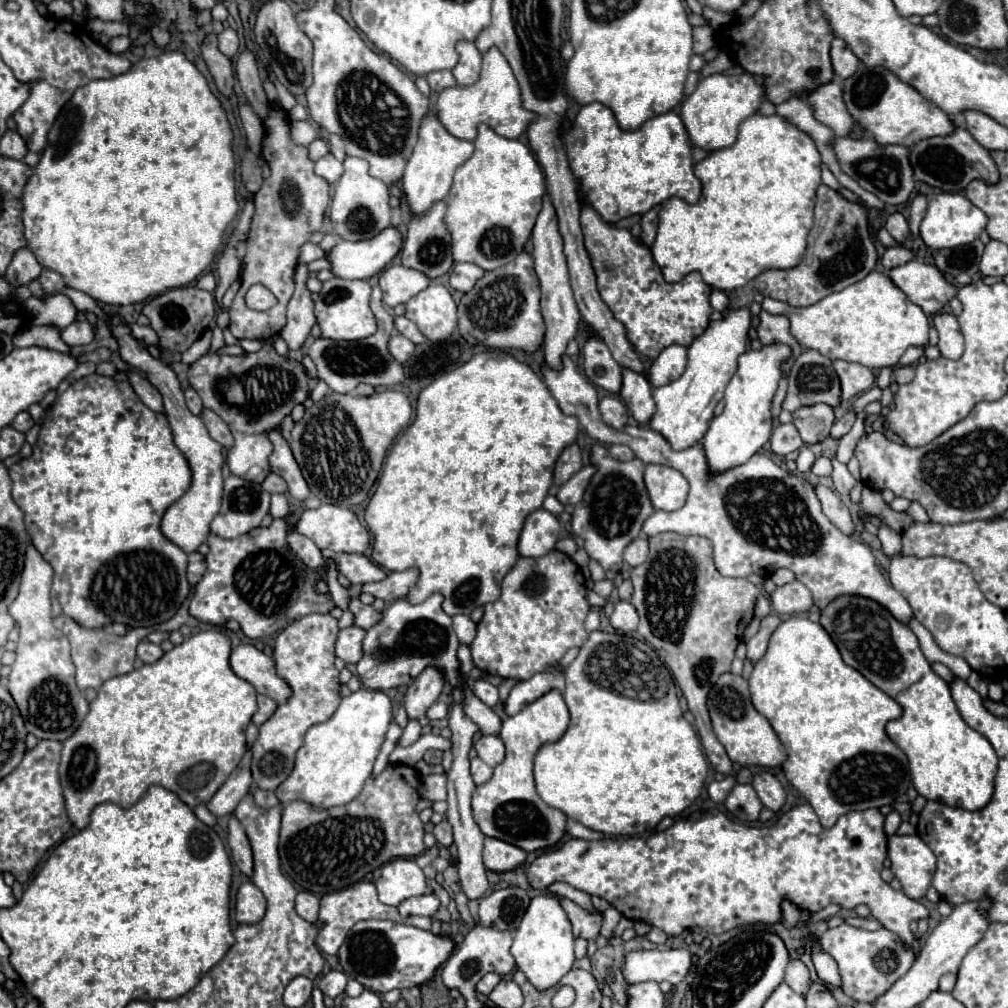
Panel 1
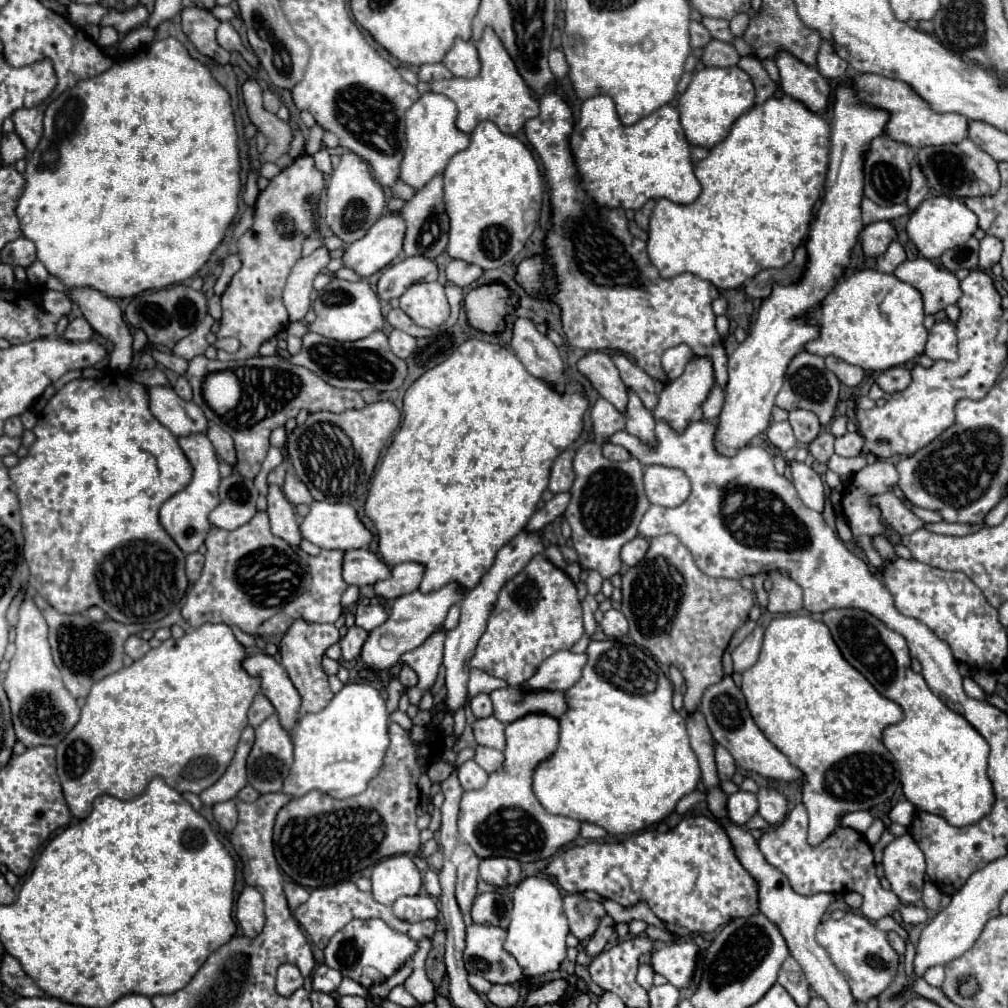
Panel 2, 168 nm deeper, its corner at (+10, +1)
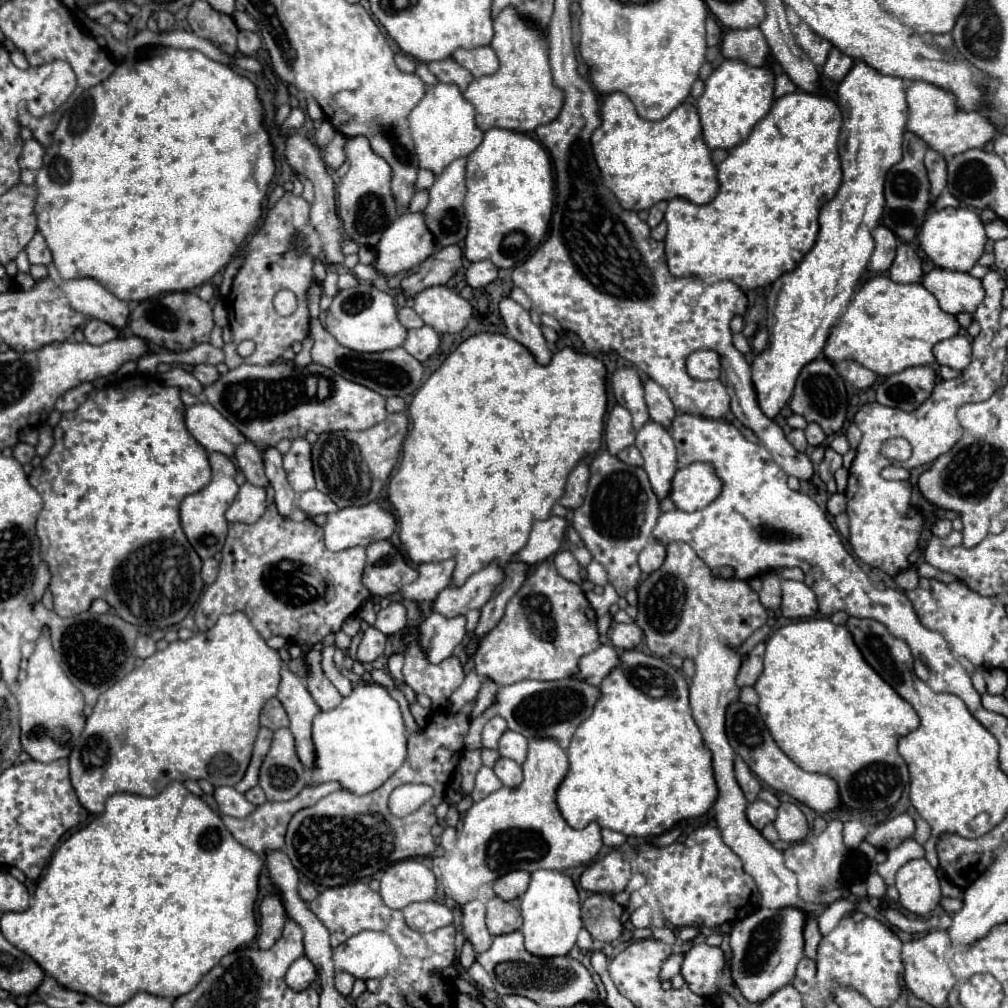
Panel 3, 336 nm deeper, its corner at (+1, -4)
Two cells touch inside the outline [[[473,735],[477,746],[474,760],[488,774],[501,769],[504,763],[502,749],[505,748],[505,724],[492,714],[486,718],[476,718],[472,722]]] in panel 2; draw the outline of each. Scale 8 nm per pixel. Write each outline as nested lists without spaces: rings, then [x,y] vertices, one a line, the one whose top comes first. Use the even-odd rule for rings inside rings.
[[[491,714],[490,717],[476,718],[472,723],[473,735],[478,745],[498,749],[498,751],[505,748],[505,724],[495,716]]]
[[[478,745],[474,748],[475,755],[474,760],[477,765],[480,765],[482,769],[488,774],[494,773],[501,769],[504,763],[504,755],[502,751],[493,749],[491,747],[485,747],[484,745]]]

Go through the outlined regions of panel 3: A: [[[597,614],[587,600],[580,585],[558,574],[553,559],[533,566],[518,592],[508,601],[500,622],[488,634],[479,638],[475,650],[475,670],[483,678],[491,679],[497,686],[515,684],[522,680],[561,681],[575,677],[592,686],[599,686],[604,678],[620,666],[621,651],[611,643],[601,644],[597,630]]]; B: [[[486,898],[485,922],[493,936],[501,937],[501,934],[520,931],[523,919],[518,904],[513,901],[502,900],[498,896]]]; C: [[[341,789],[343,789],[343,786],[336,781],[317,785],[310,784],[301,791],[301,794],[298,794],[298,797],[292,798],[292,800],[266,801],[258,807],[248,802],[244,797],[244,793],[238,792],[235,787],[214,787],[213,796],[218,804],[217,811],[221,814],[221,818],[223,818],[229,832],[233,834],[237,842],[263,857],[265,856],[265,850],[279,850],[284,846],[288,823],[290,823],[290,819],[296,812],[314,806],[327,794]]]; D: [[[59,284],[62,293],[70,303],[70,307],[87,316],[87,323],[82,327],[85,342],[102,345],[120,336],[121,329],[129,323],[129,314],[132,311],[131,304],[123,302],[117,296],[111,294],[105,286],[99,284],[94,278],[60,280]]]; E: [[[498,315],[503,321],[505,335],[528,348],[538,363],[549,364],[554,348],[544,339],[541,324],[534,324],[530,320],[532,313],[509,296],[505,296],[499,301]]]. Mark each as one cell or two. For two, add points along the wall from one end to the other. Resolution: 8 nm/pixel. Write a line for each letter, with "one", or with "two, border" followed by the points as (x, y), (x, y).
A: two, border (601, 645), (594, 651), (586, 654), (578, 662), (578, 671), (575, 676)
B: one
C: two, border (257, 808), (244, 817), (221, 815)
D: two, border (87, 319), (101, 319), (113, 325), (119, 331)
E: one

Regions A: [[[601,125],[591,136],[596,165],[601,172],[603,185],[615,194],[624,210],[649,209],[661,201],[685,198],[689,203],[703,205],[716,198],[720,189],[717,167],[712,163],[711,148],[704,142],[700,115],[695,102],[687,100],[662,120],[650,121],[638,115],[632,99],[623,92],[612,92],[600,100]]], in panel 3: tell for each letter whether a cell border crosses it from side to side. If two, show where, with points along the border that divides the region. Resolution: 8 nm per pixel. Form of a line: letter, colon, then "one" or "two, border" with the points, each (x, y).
A: one

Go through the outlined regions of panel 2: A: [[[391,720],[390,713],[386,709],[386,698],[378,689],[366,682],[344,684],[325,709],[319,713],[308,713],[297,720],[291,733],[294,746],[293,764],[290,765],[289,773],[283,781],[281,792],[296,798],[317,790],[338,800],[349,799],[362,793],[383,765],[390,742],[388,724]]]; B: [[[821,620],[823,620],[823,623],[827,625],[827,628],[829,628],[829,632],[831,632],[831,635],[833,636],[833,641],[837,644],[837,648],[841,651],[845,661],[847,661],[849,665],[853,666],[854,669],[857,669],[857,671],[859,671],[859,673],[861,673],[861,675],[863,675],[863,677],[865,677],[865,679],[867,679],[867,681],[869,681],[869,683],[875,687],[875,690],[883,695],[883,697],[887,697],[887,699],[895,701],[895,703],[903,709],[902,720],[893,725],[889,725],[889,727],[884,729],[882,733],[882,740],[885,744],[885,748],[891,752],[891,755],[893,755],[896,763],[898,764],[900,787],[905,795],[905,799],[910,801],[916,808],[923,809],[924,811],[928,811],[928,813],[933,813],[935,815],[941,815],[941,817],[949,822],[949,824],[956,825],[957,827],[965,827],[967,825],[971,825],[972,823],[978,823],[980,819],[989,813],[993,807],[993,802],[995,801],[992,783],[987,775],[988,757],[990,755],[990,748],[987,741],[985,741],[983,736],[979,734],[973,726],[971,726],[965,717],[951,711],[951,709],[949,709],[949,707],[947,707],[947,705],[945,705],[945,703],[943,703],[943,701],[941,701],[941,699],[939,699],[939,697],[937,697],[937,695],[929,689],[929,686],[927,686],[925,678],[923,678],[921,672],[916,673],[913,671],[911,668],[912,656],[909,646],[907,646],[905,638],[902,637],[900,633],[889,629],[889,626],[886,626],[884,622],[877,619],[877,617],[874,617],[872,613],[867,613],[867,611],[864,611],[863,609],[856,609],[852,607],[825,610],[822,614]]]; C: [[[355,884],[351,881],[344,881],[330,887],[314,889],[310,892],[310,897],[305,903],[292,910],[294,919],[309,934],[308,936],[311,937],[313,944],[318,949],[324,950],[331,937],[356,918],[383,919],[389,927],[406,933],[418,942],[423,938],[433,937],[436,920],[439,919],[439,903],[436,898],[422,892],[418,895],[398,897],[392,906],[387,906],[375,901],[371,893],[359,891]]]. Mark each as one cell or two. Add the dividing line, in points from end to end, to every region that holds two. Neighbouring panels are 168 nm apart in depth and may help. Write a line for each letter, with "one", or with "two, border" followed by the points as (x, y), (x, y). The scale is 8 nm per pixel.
A: one
B: one
C: two, border (392, 906), (391, 910), (404, 920), (435, 920)

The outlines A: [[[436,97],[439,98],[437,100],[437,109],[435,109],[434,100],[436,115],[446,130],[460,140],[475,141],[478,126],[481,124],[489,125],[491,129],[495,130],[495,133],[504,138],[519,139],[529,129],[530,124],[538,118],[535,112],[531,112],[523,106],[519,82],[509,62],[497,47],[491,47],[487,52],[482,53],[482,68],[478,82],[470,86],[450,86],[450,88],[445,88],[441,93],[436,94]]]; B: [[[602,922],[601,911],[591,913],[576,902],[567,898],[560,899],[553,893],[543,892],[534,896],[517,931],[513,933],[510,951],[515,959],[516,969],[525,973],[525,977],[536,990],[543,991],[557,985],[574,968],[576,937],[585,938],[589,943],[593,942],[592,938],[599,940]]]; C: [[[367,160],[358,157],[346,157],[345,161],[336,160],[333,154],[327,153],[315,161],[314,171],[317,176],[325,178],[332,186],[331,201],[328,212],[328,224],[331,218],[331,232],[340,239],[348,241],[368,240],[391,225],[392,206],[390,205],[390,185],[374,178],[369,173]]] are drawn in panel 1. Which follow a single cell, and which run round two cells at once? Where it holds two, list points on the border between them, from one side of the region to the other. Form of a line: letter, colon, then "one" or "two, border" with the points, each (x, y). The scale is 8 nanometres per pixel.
A: one
B: two, border (560, 899), (559, 904), (564, 909), (571, 925), (571, 931), (575, 937)
C: two, border (343, 162), (342, 174), (332, 186)

